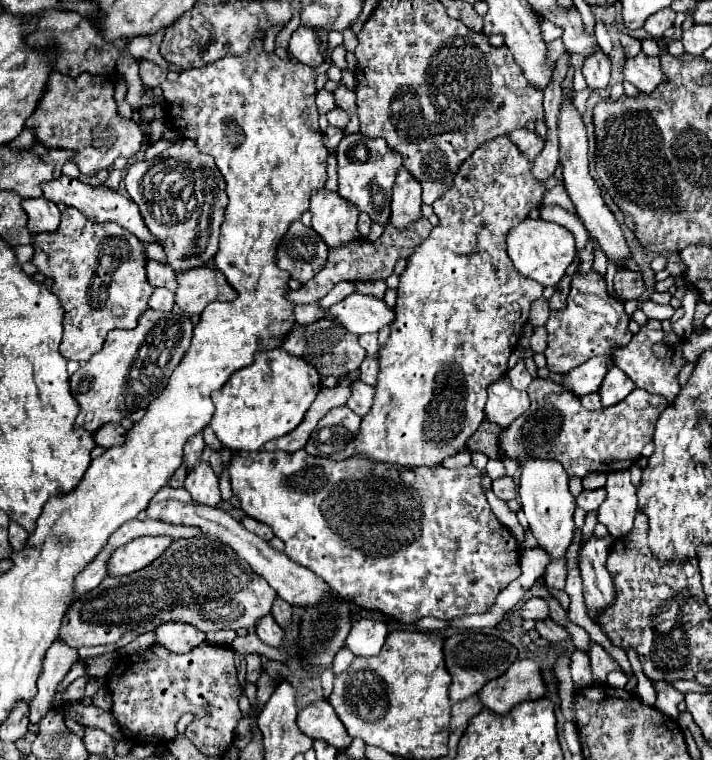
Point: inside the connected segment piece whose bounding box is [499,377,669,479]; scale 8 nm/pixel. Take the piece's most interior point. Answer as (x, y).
(558, 427)

